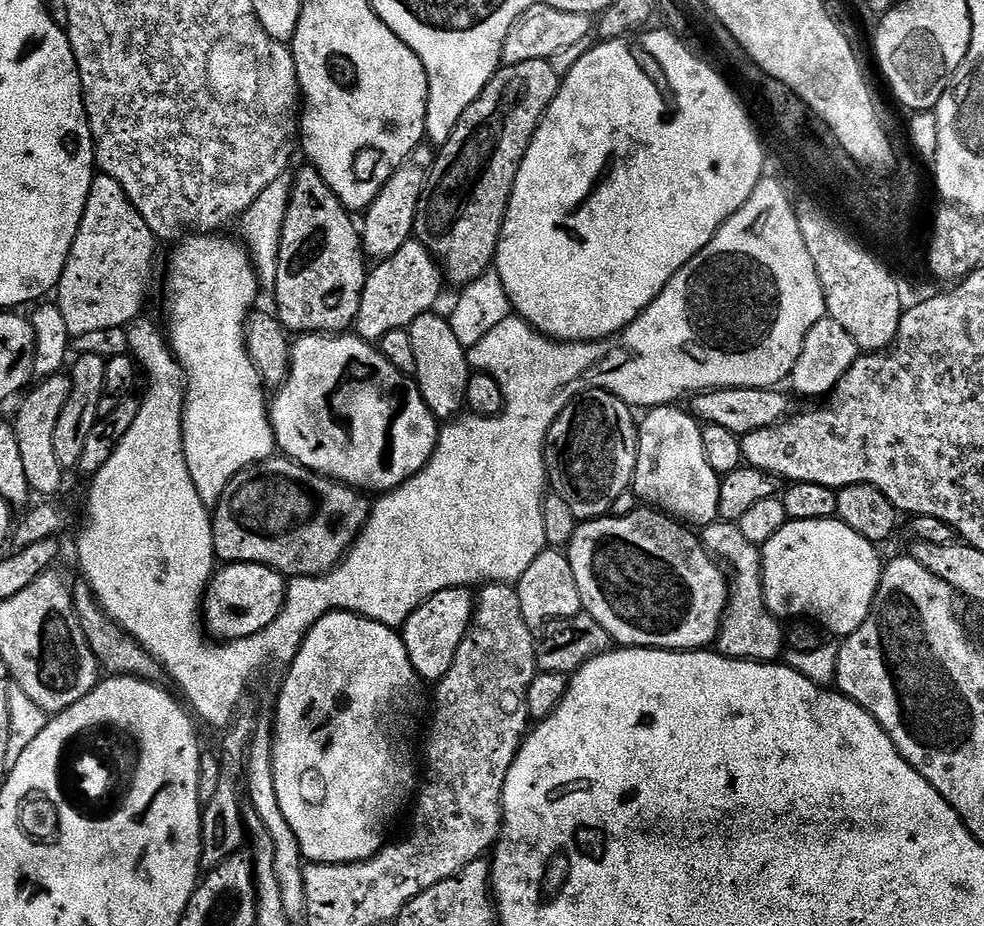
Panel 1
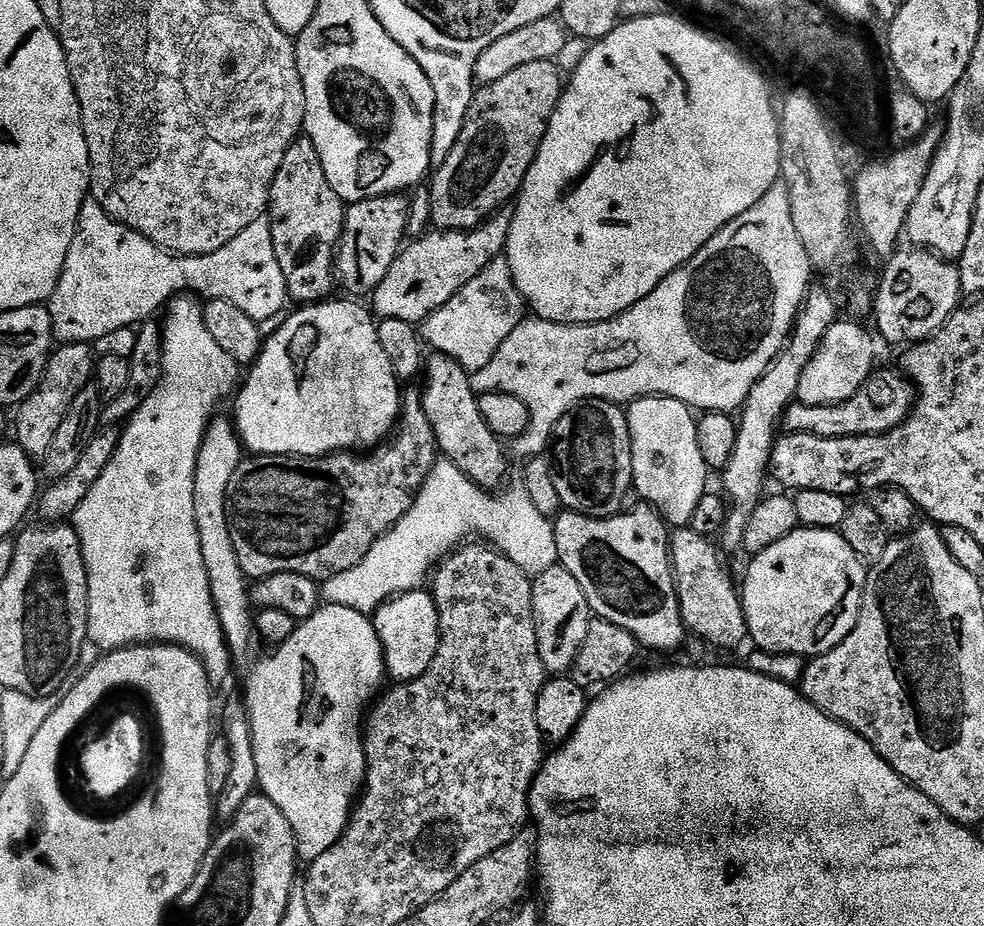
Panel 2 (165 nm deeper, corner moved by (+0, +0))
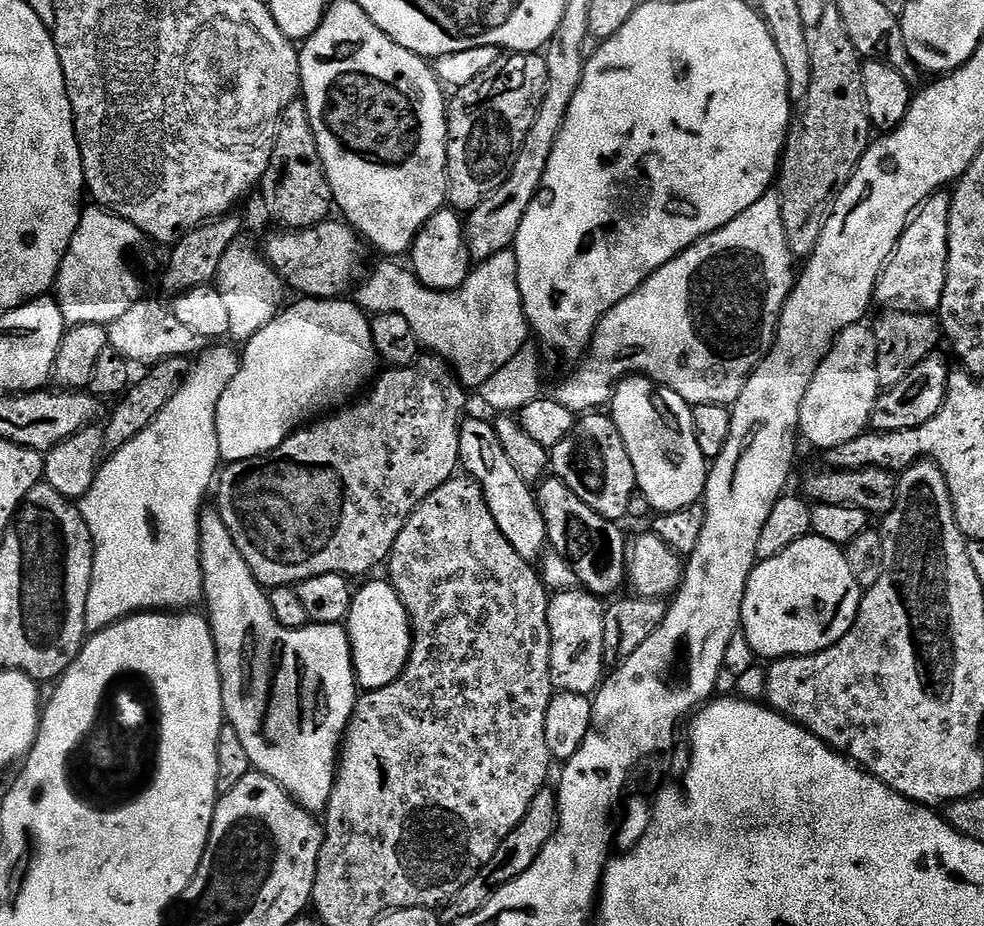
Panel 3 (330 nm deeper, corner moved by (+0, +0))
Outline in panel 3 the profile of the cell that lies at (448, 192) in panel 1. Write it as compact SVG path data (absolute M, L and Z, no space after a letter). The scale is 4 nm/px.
M540 52L505 55L470 86L455 89L448 108L448 198L456 212L474 211L506 182L546 94L546 62Z

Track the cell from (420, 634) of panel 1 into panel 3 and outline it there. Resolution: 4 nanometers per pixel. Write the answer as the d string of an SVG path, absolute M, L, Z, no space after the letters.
M369 579L352 593L352 605L348 611L346 627L348 641L352 647L352 668L356 671L356 682L361 689L373 692L382 686L390 686L402 674L412 653L412 619L408 617L402 598L396 593L396 587L387 579Z

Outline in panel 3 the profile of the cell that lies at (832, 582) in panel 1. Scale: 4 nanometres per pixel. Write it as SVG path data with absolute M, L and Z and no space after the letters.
M806 535L794 542L794 546L782 550L782 554L761 560L752 569L740 615L742 636L744 632L749 646L758 655L768 656L769 661L785 656L812 656L834 646L847 634L856 621L861 595L862 590L858 582L854 582L845 549L834 542L826 542L821 536Z

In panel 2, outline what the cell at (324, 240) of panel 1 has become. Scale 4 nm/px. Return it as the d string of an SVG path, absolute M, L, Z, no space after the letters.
M297 138L290 146L290 150L286 150L286 158L282 158L278 174L274 174L266 209L274 238L274 254L278 254L278 266L282 266L288 295L297 305L318 304L333 295L332 288L337 287L336 247L340 245L345 211L345 201L340 200L338 194L334 194L334 186L326 182L326 170L322 170L322 158L318 158L314 142L310 142L307 138Z

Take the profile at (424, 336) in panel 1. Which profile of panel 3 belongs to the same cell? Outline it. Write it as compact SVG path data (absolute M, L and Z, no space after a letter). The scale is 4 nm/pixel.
M465 419L461 423L460 463L463 471L468 471L465 473L484 491L486 506L490 506L490 514L494 514L494 522L498 522L498 530L502 530L506 542L510 542L510 546L514 546L522 558L529 562L539 561L548 544L540 501L530 485L522 482L510 458L506 458L506 450L502 450L502 442L498 442L496 429L489 421L487 424L484 420Z

